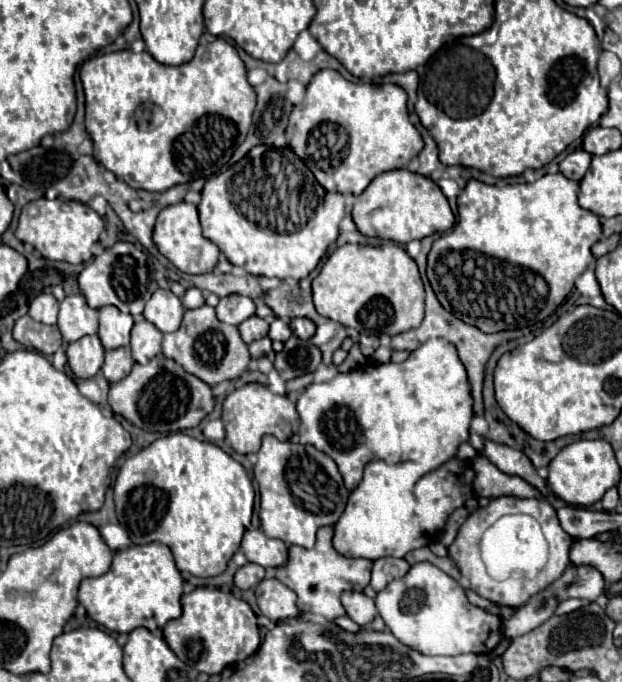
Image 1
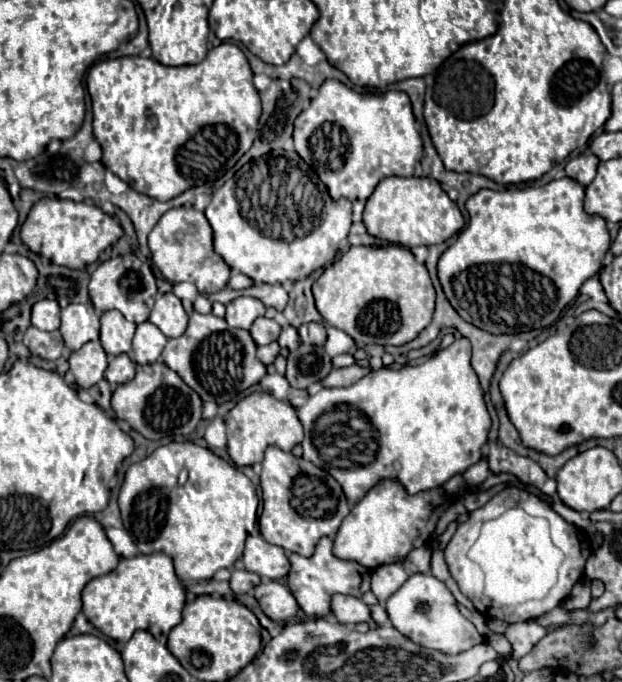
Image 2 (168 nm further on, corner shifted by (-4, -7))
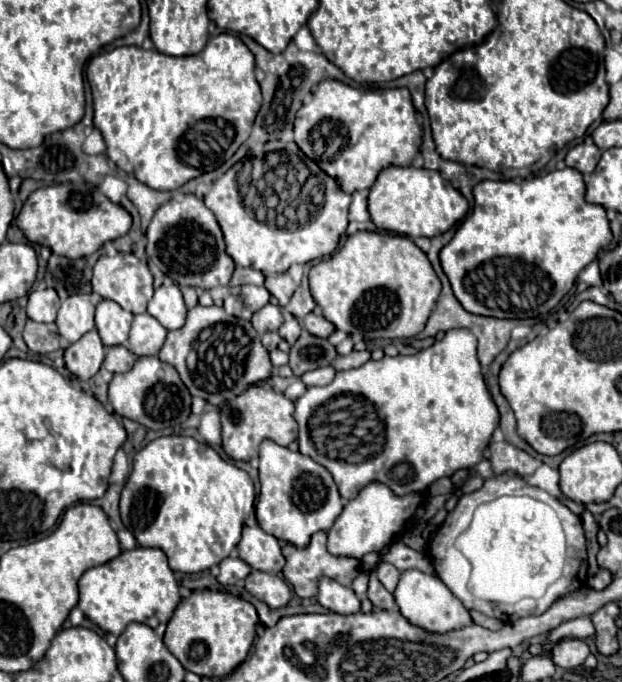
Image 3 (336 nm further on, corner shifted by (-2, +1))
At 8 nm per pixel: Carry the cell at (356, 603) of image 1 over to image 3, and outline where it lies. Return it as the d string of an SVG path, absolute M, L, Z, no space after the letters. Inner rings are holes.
M323 576L319 580L317 602L323 608L327 608L327 610L331 610L335 614L353 614L353 612L361 610L361 602L359 602L357 594L351 588L343 586L343 584L335 582L335 580L329 580L327 576Z

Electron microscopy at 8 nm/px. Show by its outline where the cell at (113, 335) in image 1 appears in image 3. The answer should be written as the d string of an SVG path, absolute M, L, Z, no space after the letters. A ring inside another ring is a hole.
M101 300L97 304L95 328L101 336L101 342L107 348L127 342L131 322L133 322L133 314L125 312L119 304L113 304L113 300Z

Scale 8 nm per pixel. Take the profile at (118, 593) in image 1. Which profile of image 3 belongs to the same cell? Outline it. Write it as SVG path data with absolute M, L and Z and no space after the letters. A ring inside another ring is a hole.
M133 548L121 552L107 564L87 570L79 578L79 608L103 632L119 636L127 624L141 622L155 630L157 636L165 634L165 626L177 608L181 596L167 556L159 548Z

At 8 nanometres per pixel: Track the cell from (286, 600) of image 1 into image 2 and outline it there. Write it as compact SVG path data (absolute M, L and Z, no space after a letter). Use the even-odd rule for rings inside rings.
M263 580L255 588L255 598L265 616L273 622L289 622L299 608L291 590L277 580Z

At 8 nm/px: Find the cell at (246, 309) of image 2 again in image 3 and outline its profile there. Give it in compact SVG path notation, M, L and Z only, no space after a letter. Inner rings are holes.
M239 286L239 288L227 288L225 294L225 310L231 316L251 320L251 316L263 308L269 302L269 290L265 286Z

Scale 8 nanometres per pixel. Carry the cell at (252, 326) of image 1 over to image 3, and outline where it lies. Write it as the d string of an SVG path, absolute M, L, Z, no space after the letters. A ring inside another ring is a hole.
M275 304L263 306L261 310L257 310L257 312L253 314L251 324L253 324L253 328L255 328L259 334L265 334L265 332L269 332L269 330L277 330L277 328L283 324L281 308L275 306Z

